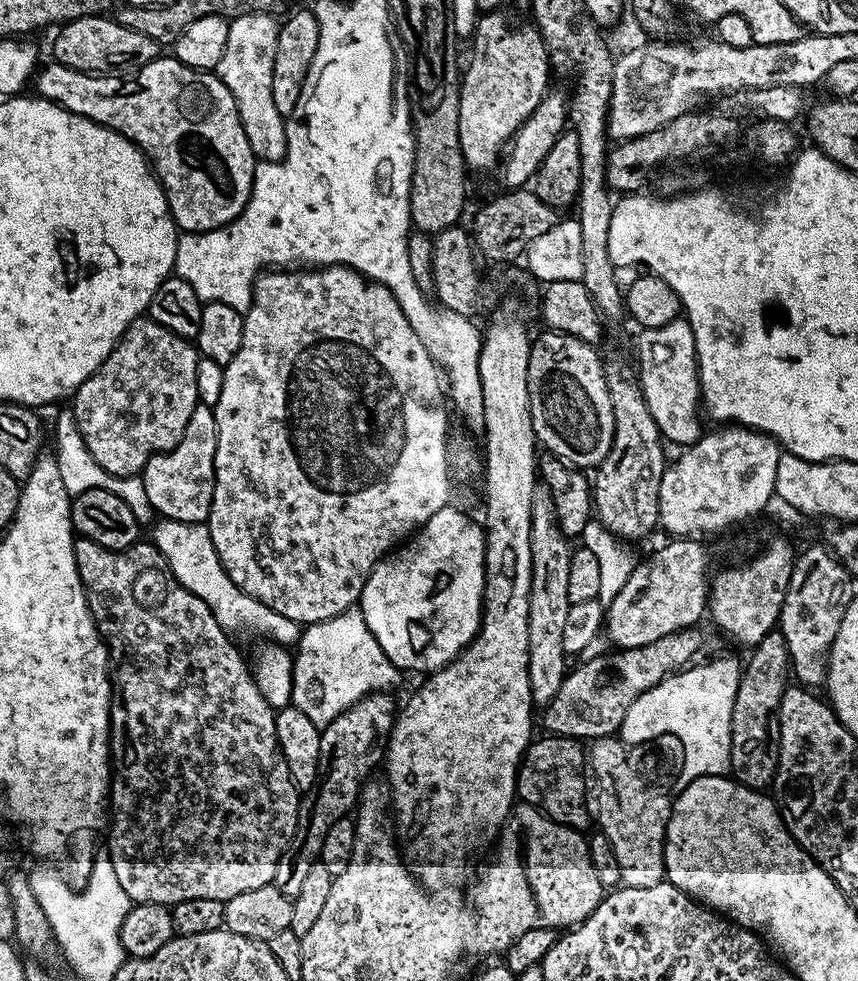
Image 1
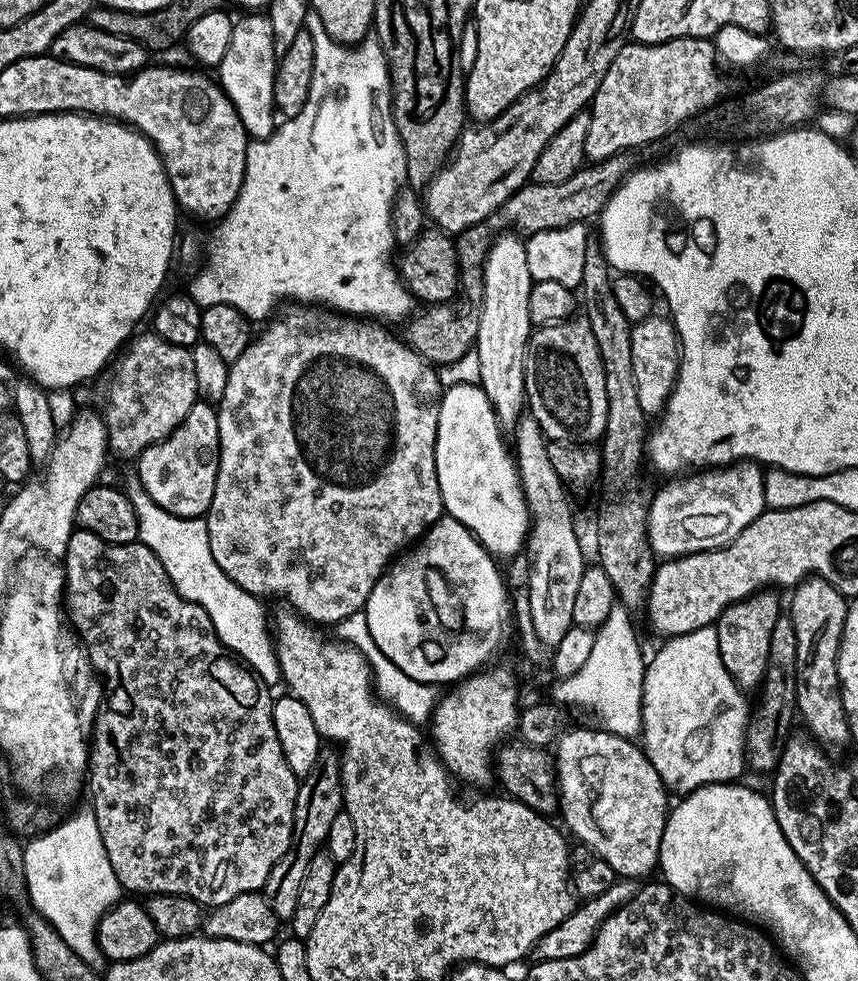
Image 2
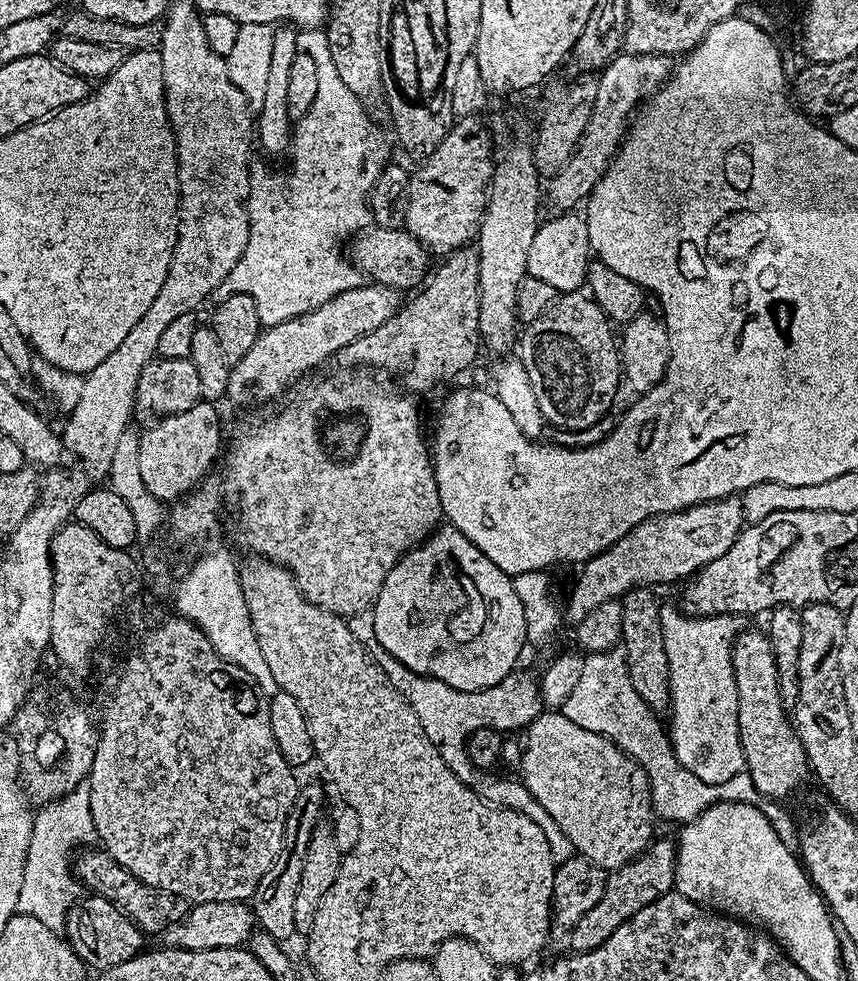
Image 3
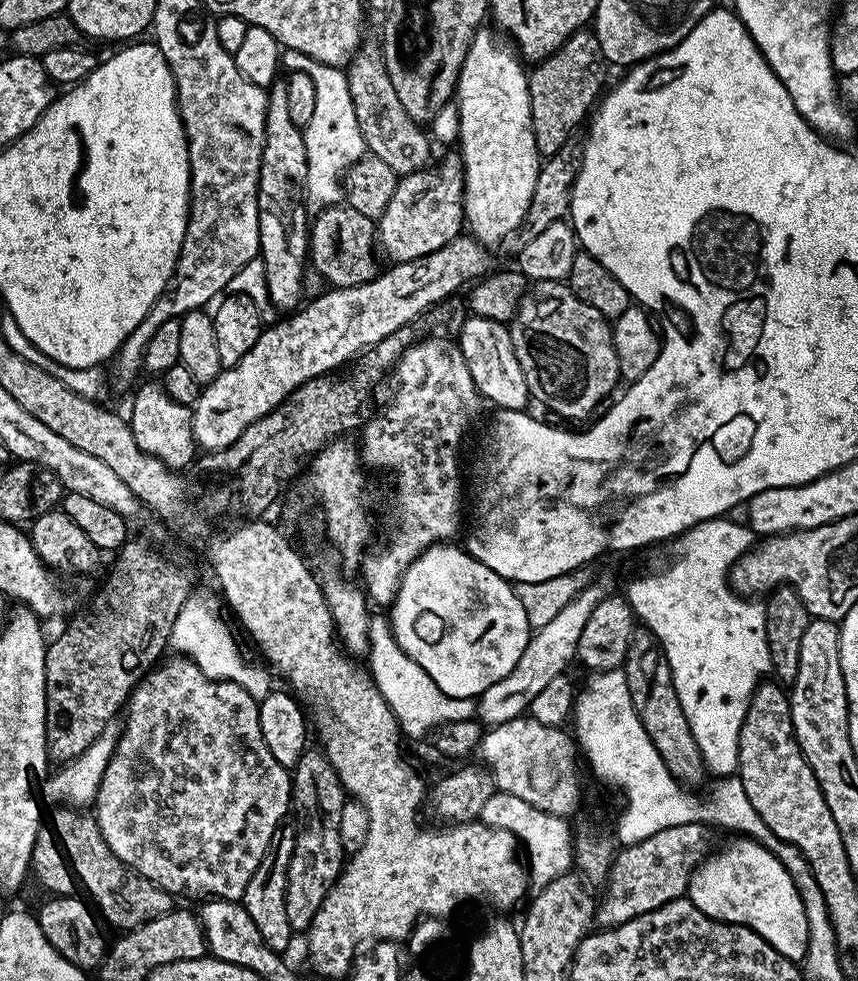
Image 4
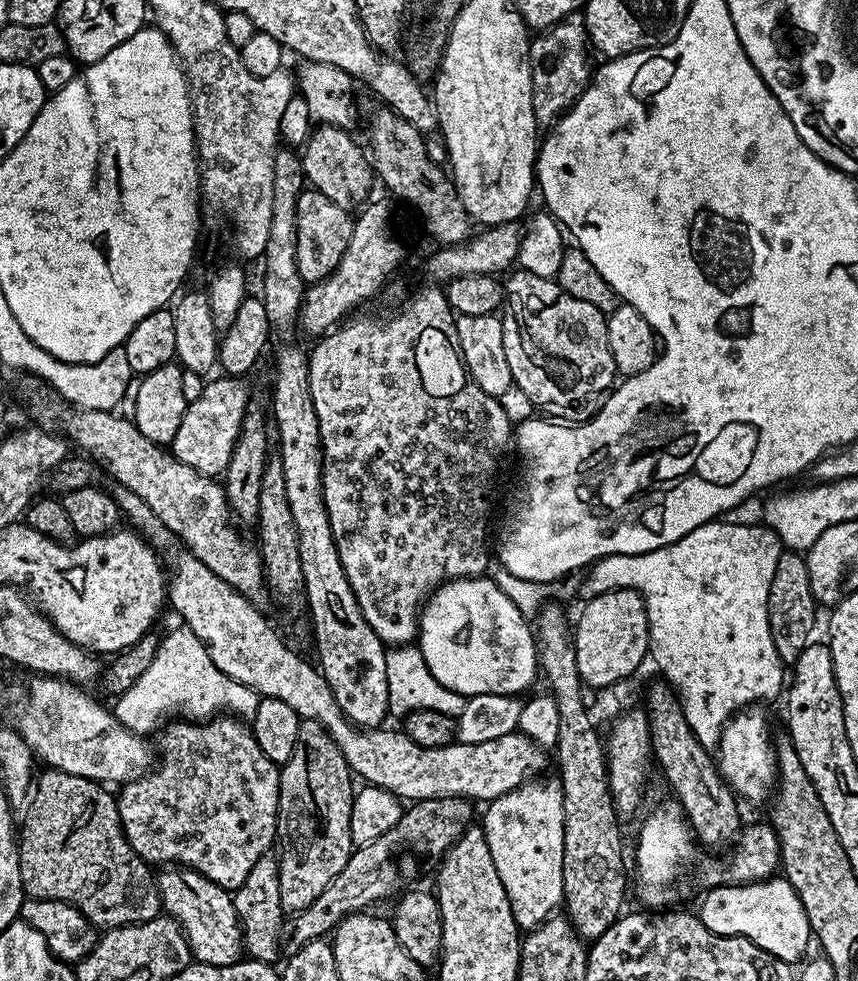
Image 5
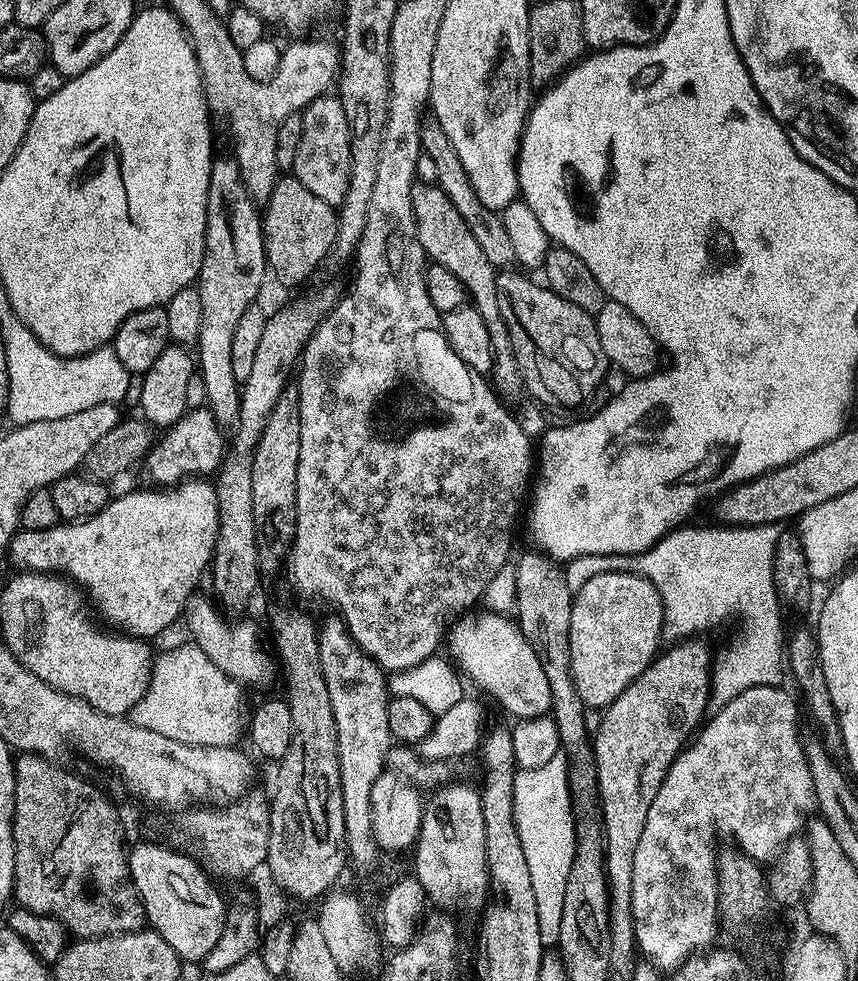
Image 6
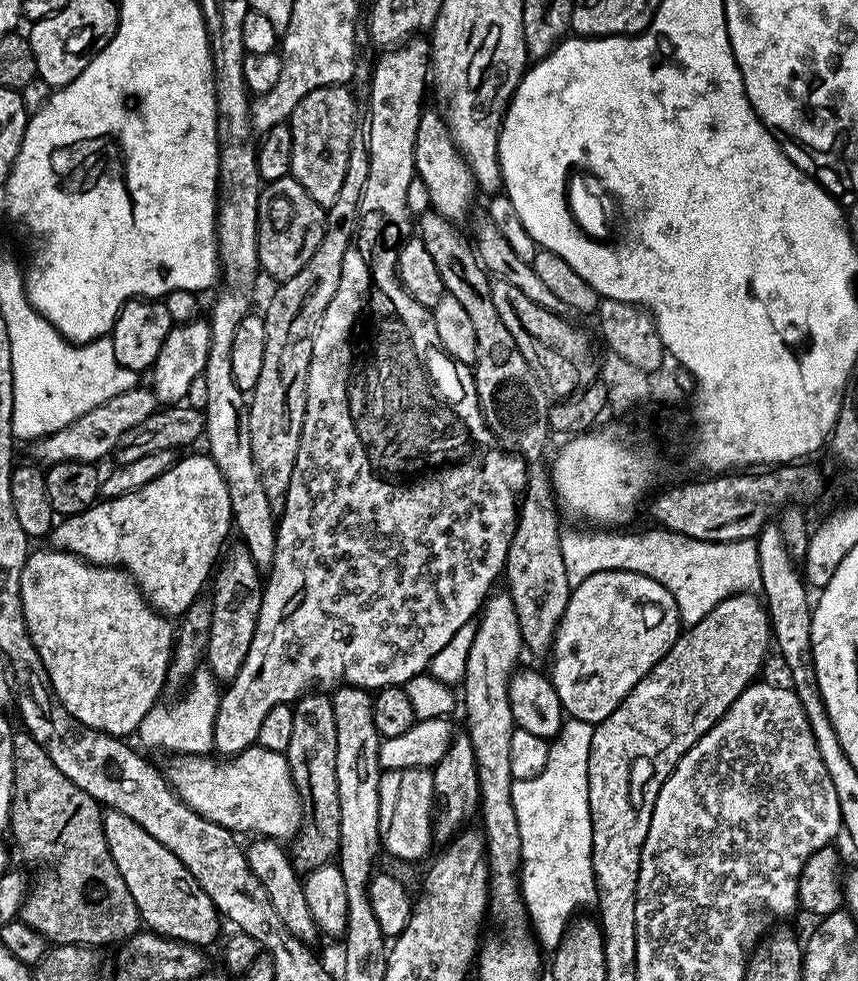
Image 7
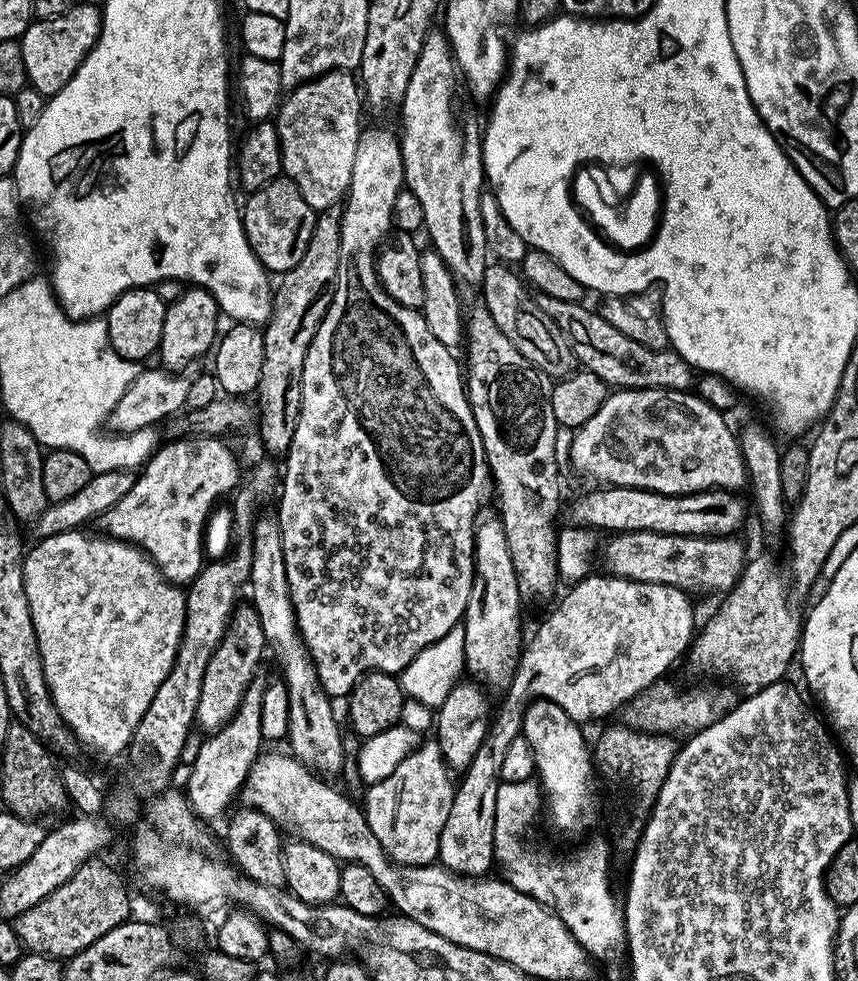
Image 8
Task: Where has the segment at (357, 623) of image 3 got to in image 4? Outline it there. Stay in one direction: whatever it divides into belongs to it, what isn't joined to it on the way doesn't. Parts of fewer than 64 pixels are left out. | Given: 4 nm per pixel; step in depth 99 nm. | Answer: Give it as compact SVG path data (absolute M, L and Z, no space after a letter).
M380 614L368 617L368 651L370 658L369 671L373 681L380 689L386 702L395 714L401 733L405 737L420 738L446 722L466 721L473 719L478 706L473 699L456 699L442 693L432 678L413 659L411 659L392 636L392 625Z

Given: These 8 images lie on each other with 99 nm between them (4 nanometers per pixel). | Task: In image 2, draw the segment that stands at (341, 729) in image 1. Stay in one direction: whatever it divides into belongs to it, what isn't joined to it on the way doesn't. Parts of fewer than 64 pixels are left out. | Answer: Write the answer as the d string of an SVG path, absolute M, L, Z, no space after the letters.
M332 746L321 747L318 762L314 762L314 770L299 781L300 789L296 795L294 806L294 826L290 846L282 858L270 870L270 878L266 878L262 894L268 900L270 910L274 910L276 919L281 922L291 921L294 906L298 906L298 890L302 890L302 877L306 874L306 866L310 866L310 858L325 847L330 825L344 807L342 782L340 781L340 757Z

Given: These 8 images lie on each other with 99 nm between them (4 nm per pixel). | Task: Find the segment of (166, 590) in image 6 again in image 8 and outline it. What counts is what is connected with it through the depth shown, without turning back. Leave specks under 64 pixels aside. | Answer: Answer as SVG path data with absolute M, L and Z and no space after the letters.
M192 436L165 443L165 448L164 445L157 447L137 475L134 486L130 486L130 491L122 498L122 502L110 506L110 510L106 510L98 521L99 527L104 527L101 529L113 540L125 540L127 544L135 544L144 551L171 584L188 586L204 567L205 527L209 515L217 507L216 499L223 492L231 493L241 479L240 470L236 466L236 456L224 442L214 436Z

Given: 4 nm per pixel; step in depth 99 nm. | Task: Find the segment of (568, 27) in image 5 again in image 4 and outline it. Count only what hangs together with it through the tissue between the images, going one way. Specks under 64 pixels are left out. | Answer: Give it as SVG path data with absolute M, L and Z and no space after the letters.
M581 30L570 34L570 38L566 38L566 42L562 42L562 46L558 50L554 50L554 54L539 61L533 68L536 69L528 72L528 89L530 90L530 114L532 115L534 142L541 157L547 158L565 151L569 147L568 139L571 138L572 131L580 123L583 125L589 119L594 105L601 99L602 93L605 91L604 75L610 71L610 65L604 59L602 46L598 46L595 31Z

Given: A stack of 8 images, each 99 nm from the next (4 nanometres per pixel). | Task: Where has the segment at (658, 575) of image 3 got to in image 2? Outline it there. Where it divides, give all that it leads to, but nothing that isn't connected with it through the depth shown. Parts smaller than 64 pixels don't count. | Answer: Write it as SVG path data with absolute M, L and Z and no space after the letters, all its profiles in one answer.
M751 460L669 479L648 505L648 544L660 558L725 548L765 511L765 469Z

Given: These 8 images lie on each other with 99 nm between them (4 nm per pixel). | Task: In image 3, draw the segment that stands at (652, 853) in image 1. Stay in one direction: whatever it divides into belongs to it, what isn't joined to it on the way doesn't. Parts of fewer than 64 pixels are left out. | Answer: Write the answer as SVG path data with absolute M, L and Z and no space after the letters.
M544 710L534 718L522 737L523 752L519 775L538 798L542 810L558 822L562 834L570 838L573 849L600 868L611 870L639 856L654 839L651 788L642 766L604 736L591 733L566 718L560 710Z

